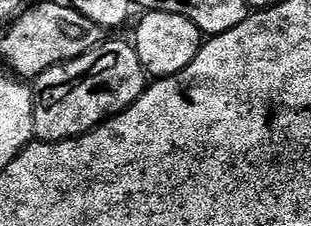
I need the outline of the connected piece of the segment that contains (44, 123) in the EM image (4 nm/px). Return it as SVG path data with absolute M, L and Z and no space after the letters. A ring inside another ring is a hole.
M103 41L101 46L94 47L79 58L48 68L48 72L41 74L33 83L35 139L40 142L63 142L69 138L79 138L81 134L87 134L102 125L106 119L127 110L143 94L147 85L146 69L140 64L140 56L130 42Z

